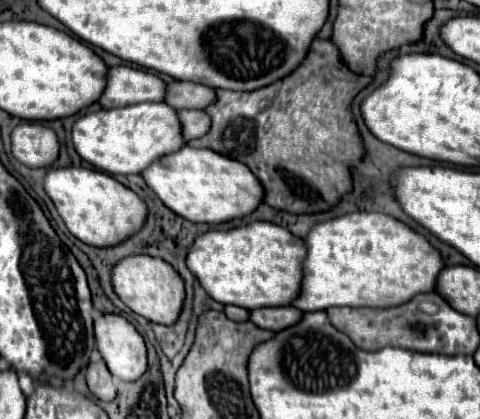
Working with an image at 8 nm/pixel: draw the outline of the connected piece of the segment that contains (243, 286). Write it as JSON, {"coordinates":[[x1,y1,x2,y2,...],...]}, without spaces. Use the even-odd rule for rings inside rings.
{"coordinates":[[252,222,230,230,210,230,200,234,188,250,188,268,196,274,204,290,220,304,234,304,246,310,268,306,290,306,300,296,306,248,304,240,282,226]]}

